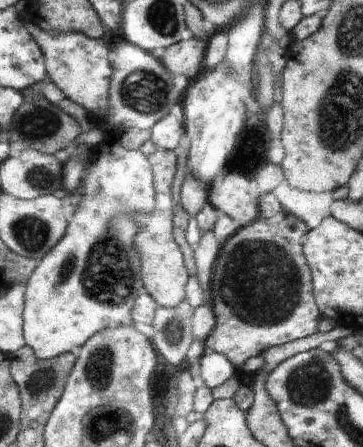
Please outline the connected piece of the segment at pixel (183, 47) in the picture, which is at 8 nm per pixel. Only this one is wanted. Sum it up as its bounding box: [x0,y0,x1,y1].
[160,36,207,79]

